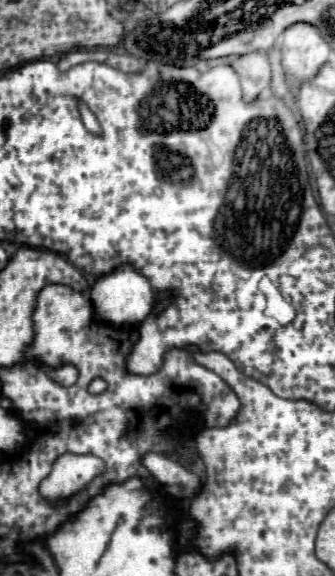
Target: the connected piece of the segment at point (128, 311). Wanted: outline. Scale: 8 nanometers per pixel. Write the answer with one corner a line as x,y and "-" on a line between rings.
120,265
94,283
90,299
98,319
112,323
114,327
138,327
148,315
148,279
136,273
130,265

